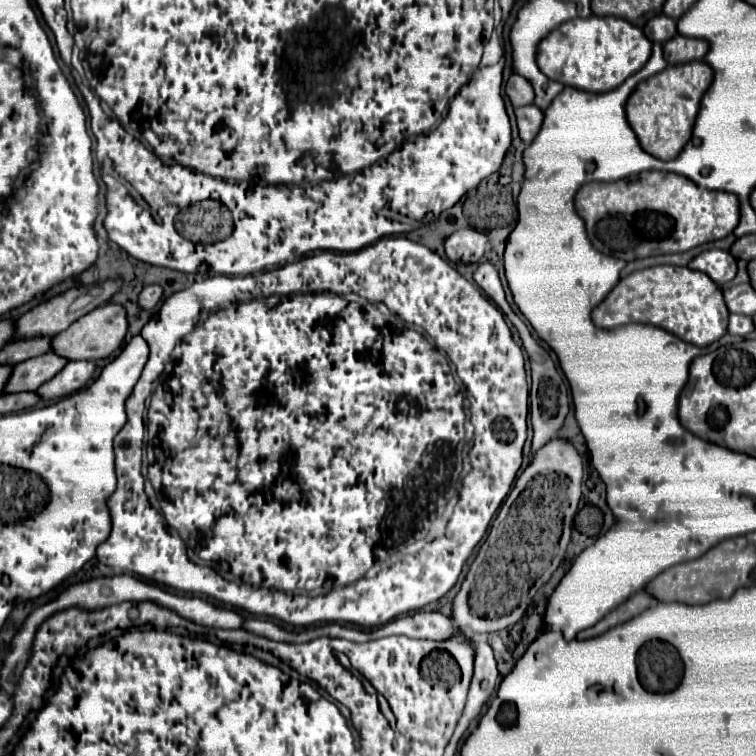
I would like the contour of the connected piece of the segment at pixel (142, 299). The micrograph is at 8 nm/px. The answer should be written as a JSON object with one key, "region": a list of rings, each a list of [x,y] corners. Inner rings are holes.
{"region":[[[146,286],[142,292],[140,292],[140,296],[138,296],[138,304],[140,304],[140,308],[144,308],[144,310],[152,310],[156,304],[158,304],[158,300],[160,300],[160,296],[162,296],[162,288],[160,286]]]}

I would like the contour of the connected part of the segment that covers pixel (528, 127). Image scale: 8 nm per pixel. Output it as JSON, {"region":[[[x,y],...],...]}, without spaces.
{"region":[[[534,104],[530,106],[522,106],[522,108],[516,108],[516,122],[518,122],[518,132],[520,132],[520,138],[524,144],[530,144],[534,140],[534,136],[538,134],[540,130],[540,124],[542,124],[542,110],[536,108]]]}

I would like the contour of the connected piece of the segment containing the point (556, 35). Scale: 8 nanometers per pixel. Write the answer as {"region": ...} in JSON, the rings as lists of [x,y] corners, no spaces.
{"region":[[[588,16],[572,18],[542,38],[536,52],[536,64],[550,80],[564,86],[586,92],[608,92],[636,74],[642,64],[648,62],[650,52],[652,42],[638,26],[616,16]]]}

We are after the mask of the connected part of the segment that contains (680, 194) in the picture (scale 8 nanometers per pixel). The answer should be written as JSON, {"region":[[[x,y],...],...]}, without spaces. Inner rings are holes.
{"region":[[[642,172],[618,182],[600,184],[600,188],[594,186],[594,182],[588,182],[576,192],[576,212],[586,224],[592,246],[602,254],[626,262],[686,252],[694,246],[720,240],[732,234],[740,218],[734,194],[698,188],[692,180],[672,172]]]}

